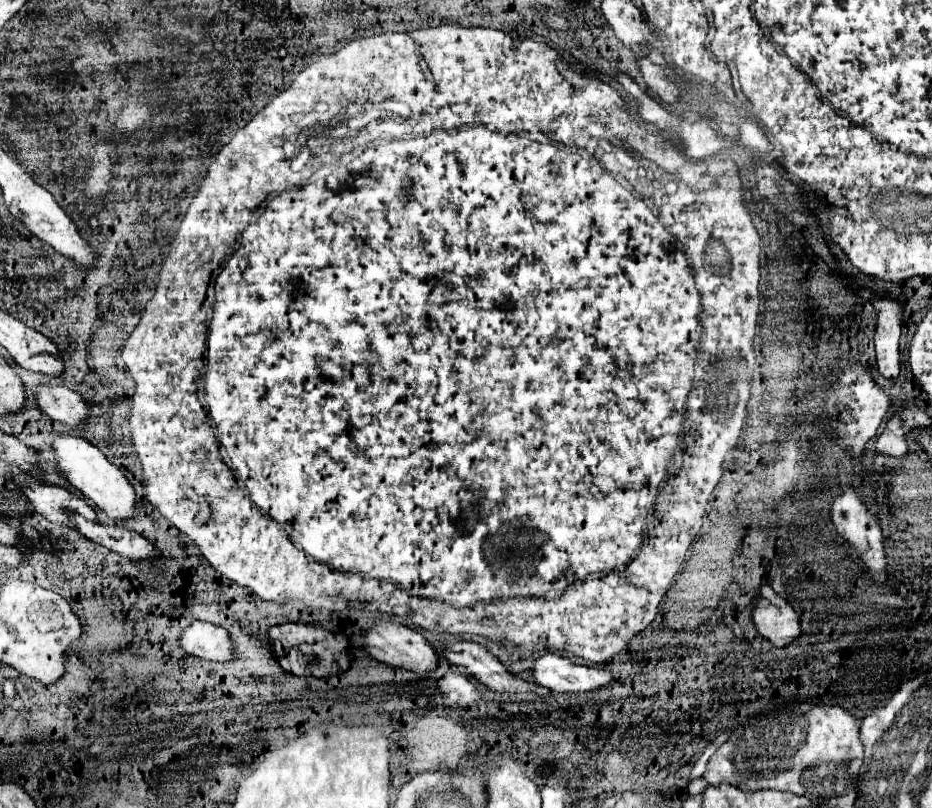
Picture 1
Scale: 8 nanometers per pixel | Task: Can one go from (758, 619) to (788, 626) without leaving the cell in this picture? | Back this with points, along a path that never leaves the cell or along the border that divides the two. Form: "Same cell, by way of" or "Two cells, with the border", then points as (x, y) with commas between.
Same cell, by way of (773, 628)

